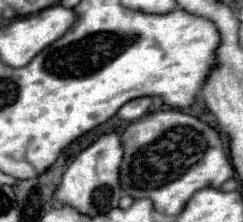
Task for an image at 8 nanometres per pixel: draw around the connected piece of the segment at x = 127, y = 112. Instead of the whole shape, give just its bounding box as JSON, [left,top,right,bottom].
[117,97,151,121]

